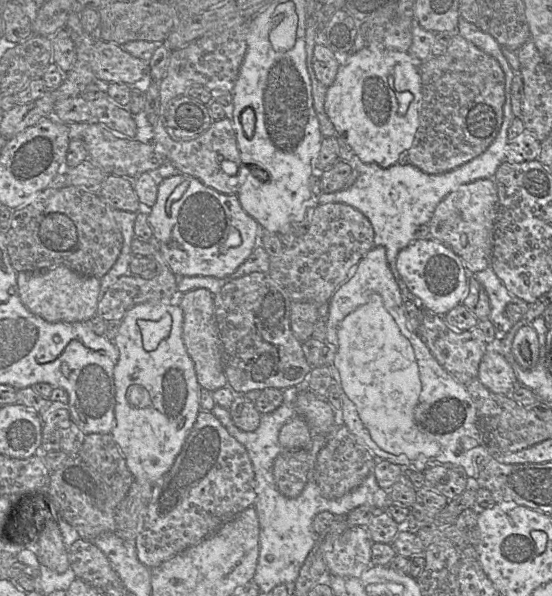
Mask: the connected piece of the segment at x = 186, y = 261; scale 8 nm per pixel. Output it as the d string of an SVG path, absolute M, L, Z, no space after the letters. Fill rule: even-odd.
M177 173L163 179L158 184L156 202L150 209L148 222L157 241L157 249L177 277L228 277L250 256L260 241L262 228L243 210L237 195L217 192L190 175Z

